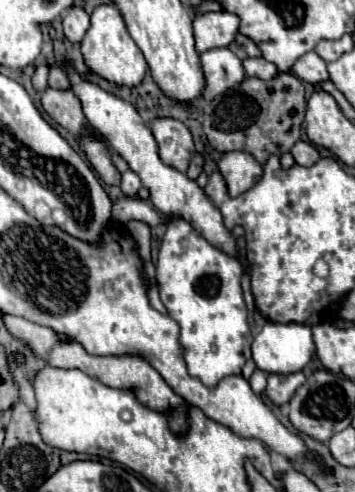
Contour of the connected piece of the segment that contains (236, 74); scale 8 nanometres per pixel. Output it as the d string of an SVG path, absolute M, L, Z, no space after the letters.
M228 48L208 50L200 56L200 62L202 62L204 76L206 76L204 100L212 100L218 94L224 94L236 84L242 84L246 78L240 58Z

